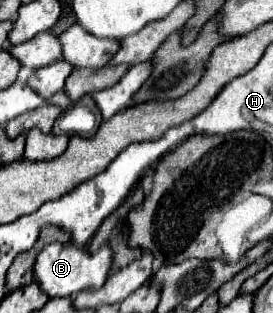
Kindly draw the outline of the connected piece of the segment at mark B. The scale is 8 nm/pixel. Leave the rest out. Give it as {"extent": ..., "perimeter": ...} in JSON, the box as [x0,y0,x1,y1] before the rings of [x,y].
{"extent":[34,243,112,297],"perimeter":[[[52,243],[48,245],[36,259],[34,263],[34,281],[40,285],[40,289],[50,297],[74,297],[80,291],[86,289],[100,289],[108,277],[108,269],[110,269],[110,259],[112,259],[112,251],[110,247],[102,247],[98,253],[88,255],[86,249],[78,249],[72,243],[60,245],[60,243]]]}

